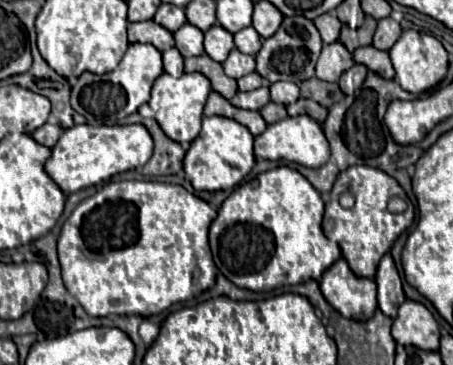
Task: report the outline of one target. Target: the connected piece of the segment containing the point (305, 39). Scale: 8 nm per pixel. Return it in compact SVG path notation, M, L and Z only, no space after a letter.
M287 16L281 22L279 30L273 36L265 38L261 50L255 54L257 72L269 82L279 82L279 80L303 82L315 76L315 60L321 52L321 46L323 46L323 40L311 20L307 20L305 16Z

